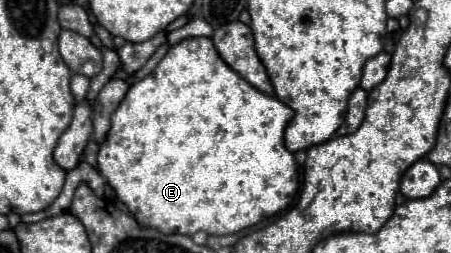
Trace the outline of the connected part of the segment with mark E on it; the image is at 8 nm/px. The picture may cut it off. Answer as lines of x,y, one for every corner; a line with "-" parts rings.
190,37
170,47
148,77
130,85
122,103
112,113
112,127
98,151
98,167
102,175
108,179
108,183
112,185
112,189
116,191
118,199
126,203
126,207
134,213
136,221
144,227
156,227
158,231
164,231
164,233
182,233
182,235
194,235
198,231
206,231
208,235
238,233
242,229
248,229
260,223
264,217
284,211
292,203
298,191
298,165
294,155
284,147
284,129
292,117
294,117
294,111
288,105
284,105
278,97
258,91
246,79
242,79
234,69
230,69
226,61
218,55
210,37

